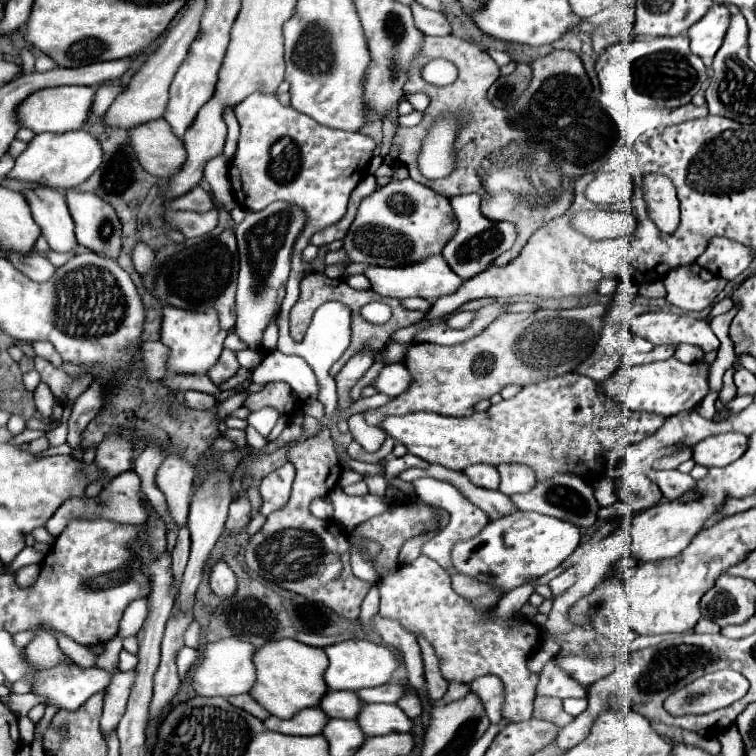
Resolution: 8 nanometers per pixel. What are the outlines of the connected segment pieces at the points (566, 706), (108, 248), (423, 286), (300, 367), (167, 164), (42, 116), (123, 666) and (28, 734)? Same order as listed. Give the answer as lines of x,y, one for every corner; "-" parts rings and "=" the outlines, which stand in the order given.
569,698
563,702
563,710
571,716
579,716
583,710
587,708
587,700
585,698
=
67,190
67,204
75,220
77,242
113,260
121,252
121,222
115,210
95,194
=
427,256
425,260
411,264
411,266
401,266
401,268
383,268
383,266
371,266
365,276
371,280
371,286
377,294
381,296
389,296
389,298
411,298
411,296
419,296
419,298
427,298
427,300
437,300
441,296
453,294
463,280
451,272
451,268
445,264
445,258
439,256
=
279,350
269,352
253,370
253,382
287,382
303,402
317,400
319,382
311,366
299,356
285,356
=
151,120
133,126
133,130
129,130
129,144
133,144
139,164
159,178
175,174
185,160
183,142
173,136
165,120
=
93,86
43,88
41,92
33,92
33,96
29,96
29,100
21,102
21,108
17,108
17,122
19,122
21,128
29,128
35,134
81,130
87,124
87,116
89,116
93,96
95,96
=
123,650
119,654
119,670
121,672
129,672
129,670
135,670
135,666
137,666
137,656
=
24,716
18,719
18,728
21,741
24,744
31,744
34,739
35,724
31,722
28,716

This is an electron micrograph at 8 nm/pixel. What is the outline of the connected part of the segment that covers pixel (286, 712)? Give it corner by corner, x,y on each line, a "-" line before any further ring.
293,638
269,640
253,654
253,664
257,670
257,680
251,688
251,698
259,702
269,714
277,718
291,718
303,708
317,706
321,696
327,692
323,672
327,668
327,656
323,648
313,648
301,644

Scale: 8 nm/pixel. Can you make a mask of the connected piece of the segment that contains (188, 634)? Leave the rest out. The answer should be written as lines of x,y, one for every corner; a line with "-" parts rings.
193,622
187,630
185,630
185,646
193,646
197,648
201,644
201,626
197,622

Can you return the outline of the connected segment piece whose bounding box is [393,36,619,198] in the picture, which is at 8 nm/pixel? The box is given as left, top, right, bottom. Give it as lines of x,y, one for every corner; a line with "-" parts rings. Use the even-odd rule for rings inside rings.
425,36
419,52
419,62
429,62
433,58
445,58
453,62
459,70
459,78
451,86
431,86
421,78
421,70
415,66
409,70
409,80
405,84
405,94
425,92
431,98
431,104
425,110
425,120
415,127
398,126
393,138
393,146
399,150
401,164
407,166
409,176
433,188
437,194
451,198
457,194
473,192
473,176
477,176
477,168
489,160
489,154
497,152
497,148
509,148
509,152
519,152
519,160
549,160
551,176
565,176
569,182
575,182
585,174
585,168
603,160
611,144
617,140
619,130
615,122
603,112
599,102
593,98
591,82
583,70
583,64
575,52
555,50
541,60
531,64
533,80
529,90
523,92
519,102
509,110
497,110
487,100
487,90
493,82
495,62
475,44
455,38
455,36
-
455,110
457,114
469,116
469,122
457,136
457,170
443,180
427,180
417,170
417,154
421,146
421,138
427,134
429,124
443,112

